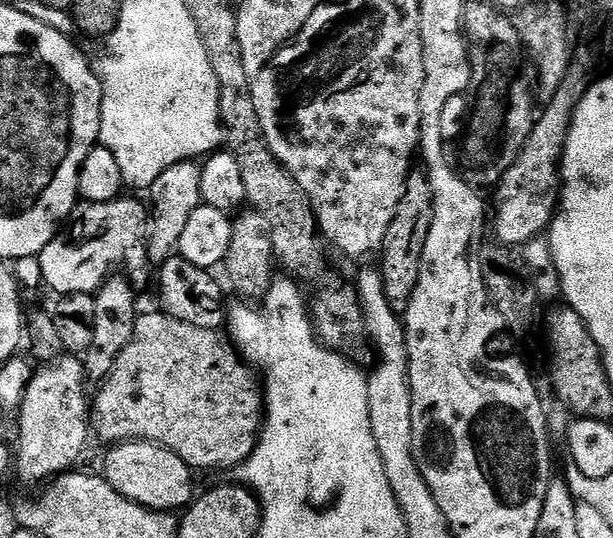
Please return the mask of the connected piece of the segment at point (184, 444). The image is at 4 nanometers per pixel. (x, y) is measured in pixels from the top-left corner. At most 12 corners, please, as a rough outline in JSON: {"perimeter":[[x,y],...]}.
{"perimeter":[[139,313],[92,398],[106,444],[252,456],[264,386],[225,333]]}

